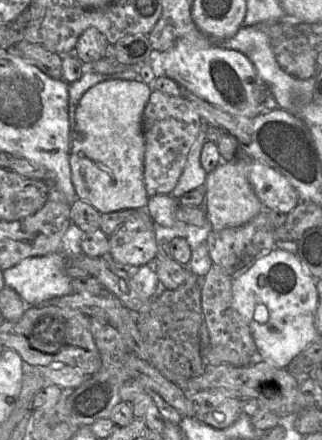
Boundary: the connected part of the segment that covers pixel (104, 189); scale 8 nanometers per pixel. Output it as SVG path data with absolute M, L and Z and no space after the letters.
M107 79L102 82L99 82L88 91L84 93L81 97L75 111L75 130L74 136L71 139L70 145L70 168L71 168L71 181L74 186L76 196L78 199L88 202L91 204L97 211L102 214L126 210L126 209L140 209L145 208L148 211L150 217L153 219L154 223L159 229L164 229L168 237L182 237L188 240L191 249L197 247L200 243L206 243L208 234L210 232L210 225L205 226L194 226L181 222L177 220L177 210L178 210L178 198L173 197L171 194L157 195L149 197L146 191L144 184L144 150L145 150L145 141L143 134L143 113L145 106L149 100L150 94L152 92L151 85L148 85L141 80L124 80L124 79Z

